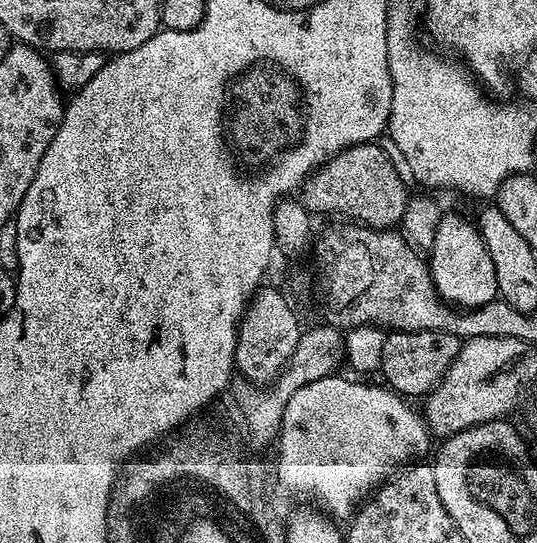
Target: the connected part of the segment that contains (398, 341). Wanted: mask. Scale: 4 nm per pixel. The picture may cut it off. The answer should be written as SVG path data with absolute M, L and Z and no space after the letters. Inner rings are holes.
M443 330L390 331L383 342L380 375L385 375L384 383L397 395L406 398L414 398L413 396L424 398L445 377L451 362L455 362L462 343L462 337L447 334Z

